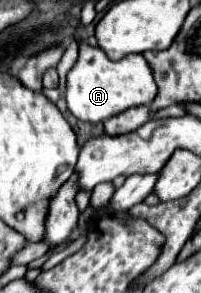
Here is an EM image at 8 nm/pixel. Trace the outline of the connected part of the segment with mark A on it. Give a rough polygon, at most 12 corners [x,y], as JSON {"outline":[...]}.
{"outline":[[79,47],[67,107],[99,123],[149,105],[157,83],[143,55],[111,61]]}

